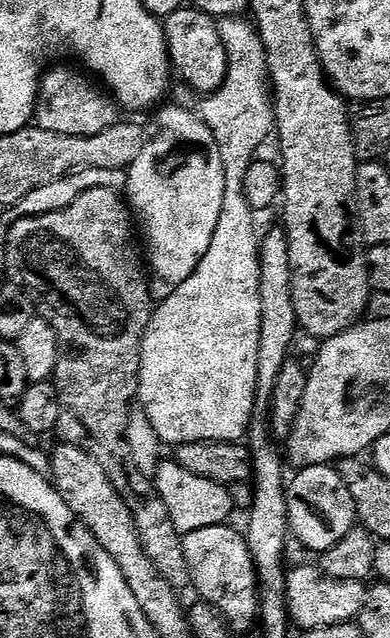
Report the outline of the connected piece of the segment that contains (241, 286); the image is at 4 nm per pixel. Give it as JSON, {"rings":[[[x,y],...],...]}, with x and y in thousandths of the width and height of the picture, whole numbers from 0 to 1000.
{"rings":[[[585,25],[559,33],[562,50],[572,56],[572,71],[582,80],[582,121],[554,144],[518,152],[521,165],[505,169],[508,180],[526,190],[536,197],[536,204],[551,213],[556,229],[567,235],[567,254],[577,260],[577,310],[567,317],[567,335],[556,342],[556,361],[546,361],[546,379],[536,379],[536,392],[526,398],[526,404],[515,404],[505,423],[495,423],[495,429],[485,437],[464,442],[428,466],[405,472],[403,476],[405,487],[410,483],[413,487],[428,489],[456,473],[459,464],[551,464],[554,473],[562,475],[562,495],[390,494],[377,513],[377,522],[367,525],[367,541],[362,541],[362,555],[356,556],[356,613],[351,616],[351,627],[354,632],[367,632],[367,639],[362,639],[364,650],[382,655],[382,661],[392,665],[392,674],[403,674],[403,680],[413,687],[423,687],[426,694],[431,690],[438,699],[482,696],[485,693],[526,693],[528,690],[587,693],[590,696],[621,691],[636,682],[654,644],[654,613],[664,608],[664,531],[669,530],[669,461],[664,459],[664,384],[669,381],[669,370],[667,365],[654,365],[654,343],[659,343],[659,339],[628,310],[623,293],[628,292],[628,273],[638,266],[638,260],[667,243],[664,230],[682,223],[685,212],[692,207],[697,212],[708,193],[700,150],[690,143],[685,86],[651,36],[633,33],[631,38],[628,33],[631,30],[608,25]]]}

